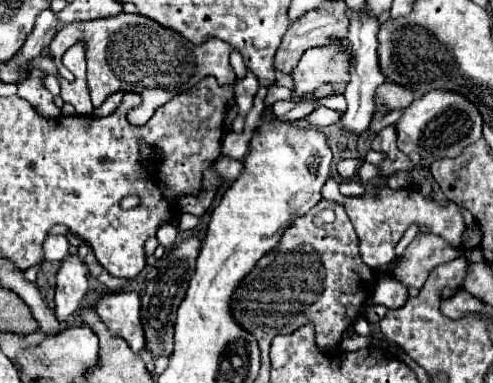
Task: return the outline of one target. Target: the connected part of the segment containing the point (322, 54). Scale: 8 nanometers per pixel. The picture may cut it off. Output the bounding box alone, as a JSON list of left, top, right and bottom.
[290,41,350,103]

